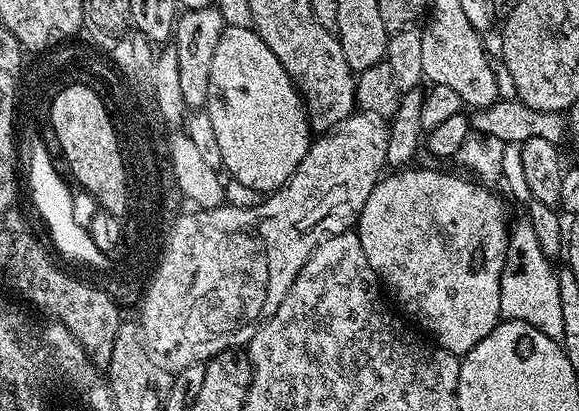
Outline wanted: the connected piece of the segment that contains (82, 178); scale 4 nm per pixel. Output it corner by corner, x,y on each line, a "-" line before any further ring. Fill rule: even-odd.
72,83
62,87
50,105
48,124
53,124
57,145
73,172
72,180
82,185
102,210
121,212
124,209
124,178
121,160
117,155
112,129
106,121
102,106
106,98
93,90
89,83

